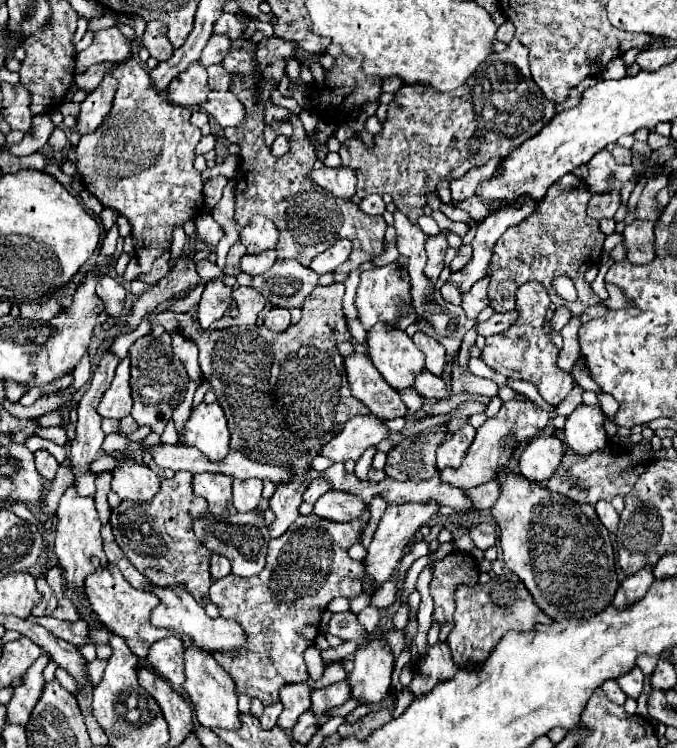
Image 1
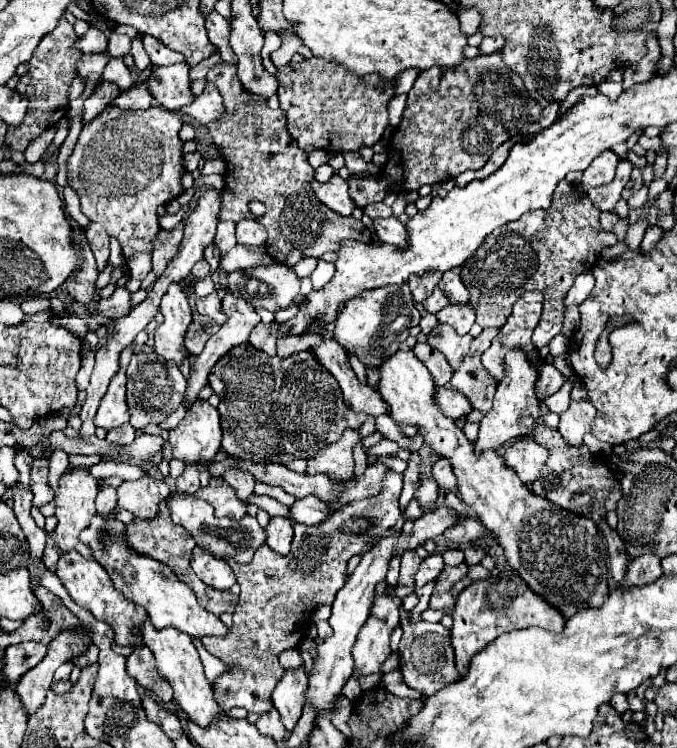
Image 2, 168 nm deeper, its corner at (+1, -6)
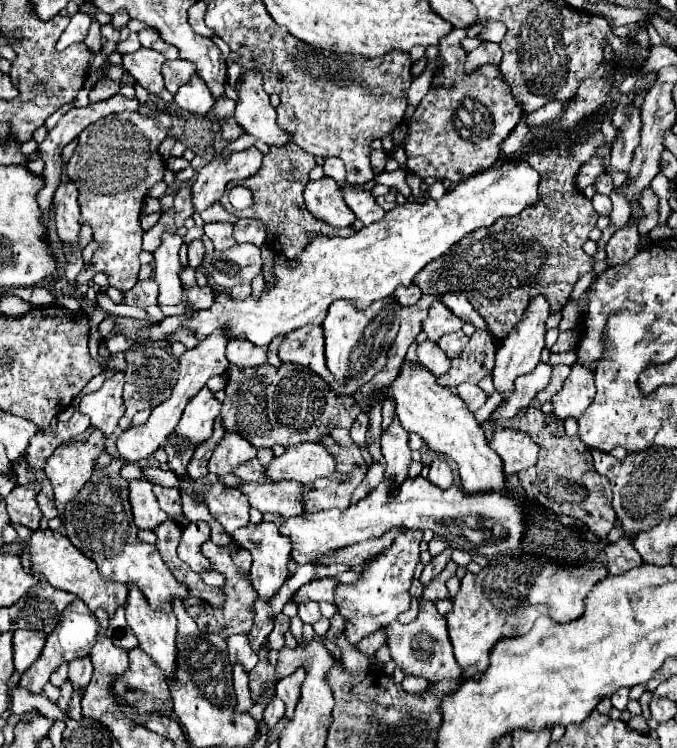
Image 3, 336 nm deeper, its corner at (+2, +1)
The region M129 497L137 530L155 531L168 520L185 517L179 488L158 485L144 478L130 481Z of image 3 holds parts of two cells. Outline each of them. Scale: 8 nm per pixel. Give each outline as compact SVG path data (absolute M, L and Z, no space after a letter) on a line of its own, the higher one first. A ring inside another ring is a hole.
M148 478L130 481L130 505L137 530L155 531L159 525L170 520L169 515L159 507L152 491L153 484Z
M154 483L152 491L157 498L159 507L169 515L170 520L176 521L185 517L179 488L169 488Z

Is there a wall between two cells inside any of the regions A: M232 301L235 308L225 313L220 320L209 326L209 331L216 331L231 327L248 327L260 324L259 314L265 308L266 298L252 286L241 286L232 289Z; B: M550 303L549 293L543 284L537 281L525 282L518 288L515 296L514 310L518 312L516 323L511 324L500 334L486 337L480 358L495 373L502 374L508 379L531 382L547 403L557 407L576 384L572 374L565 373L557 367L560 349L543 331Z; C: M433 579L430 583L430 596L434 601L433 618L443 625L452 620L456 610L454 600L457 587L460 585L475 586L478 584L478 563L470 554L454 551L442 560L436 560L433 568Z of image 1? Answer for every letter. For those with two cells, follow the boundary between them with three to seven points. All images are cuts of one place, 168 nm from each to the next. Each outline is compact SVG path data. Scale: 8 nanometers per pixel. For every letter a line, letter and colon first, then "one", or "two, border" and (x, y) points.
A: one
B: one
C: one

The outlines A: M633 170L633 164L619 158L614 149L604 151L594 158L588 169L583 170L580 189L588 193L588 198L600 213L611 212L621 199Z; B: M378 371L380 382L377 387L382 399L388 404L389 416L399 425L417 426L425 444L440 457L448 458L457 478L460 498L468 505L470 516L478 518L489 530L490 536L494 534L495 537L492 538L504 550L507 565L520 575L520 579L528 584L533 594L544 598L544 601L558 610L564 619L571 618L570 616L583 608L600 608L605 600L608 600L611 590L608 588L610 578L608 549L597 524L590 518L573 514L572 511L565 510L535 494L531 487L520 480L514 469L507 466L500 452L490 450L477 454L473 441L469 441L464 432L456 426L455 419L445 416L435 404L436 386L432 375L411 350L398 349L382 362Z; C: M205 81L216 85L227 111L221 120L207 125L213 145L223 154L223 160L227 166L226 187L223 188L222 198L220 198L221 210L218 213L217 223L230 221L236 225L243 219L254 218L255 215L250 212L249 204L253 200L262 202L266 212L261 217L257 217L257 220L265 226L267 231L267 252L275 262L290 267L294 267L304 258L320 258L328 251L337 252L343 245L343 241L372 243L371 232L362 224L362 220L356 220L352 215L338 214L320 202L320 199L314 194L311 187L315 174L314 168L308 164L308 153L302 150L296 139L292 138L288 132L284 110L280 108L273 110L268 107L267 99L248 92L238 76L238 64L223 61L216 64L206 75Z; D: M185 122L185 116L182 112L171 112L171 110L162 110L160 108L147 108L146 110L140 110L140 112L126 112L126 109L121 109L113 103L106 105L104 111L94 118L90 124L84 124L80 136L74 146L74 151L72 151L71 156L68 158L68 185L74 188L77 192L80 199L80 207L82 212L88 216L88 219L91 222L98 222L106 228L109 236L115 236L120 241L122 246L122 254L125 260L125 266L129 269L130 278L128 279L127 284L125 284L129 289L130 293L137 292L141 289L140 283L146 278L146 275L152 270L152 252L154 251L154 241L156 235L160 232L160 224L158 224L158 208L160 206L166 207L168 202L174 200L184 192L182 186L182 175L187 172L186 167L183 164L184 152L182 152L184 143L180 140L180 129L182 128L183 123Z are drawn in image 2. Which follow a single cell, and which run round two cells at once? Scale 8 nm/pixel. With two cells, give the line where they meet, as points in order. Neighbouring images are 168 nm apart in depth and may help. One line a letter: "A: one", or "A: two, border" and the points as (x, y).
A: two, border (620, 158), (612, 180), (590, 188), (586, 192)
B: one
C: one
D: one

